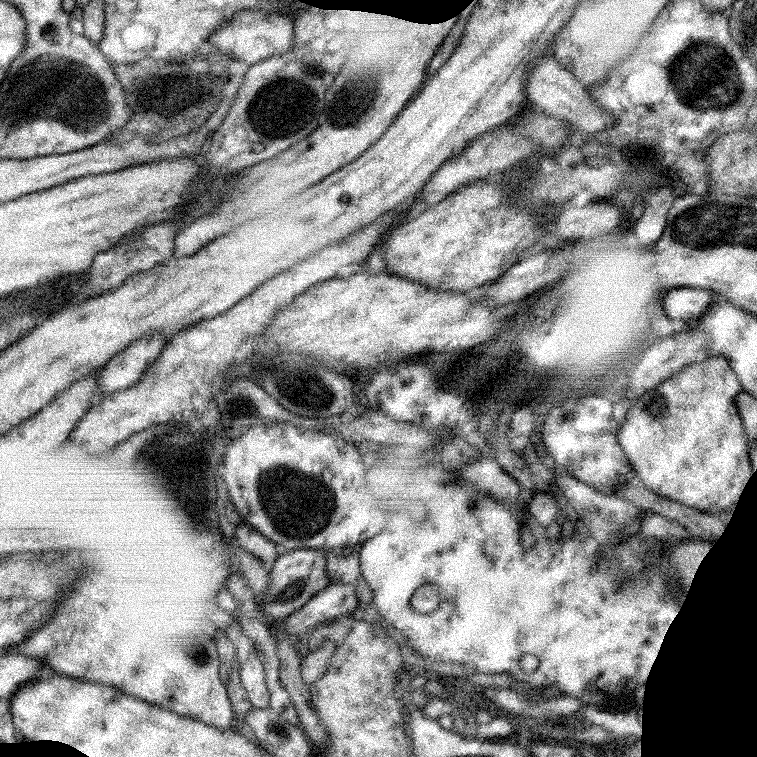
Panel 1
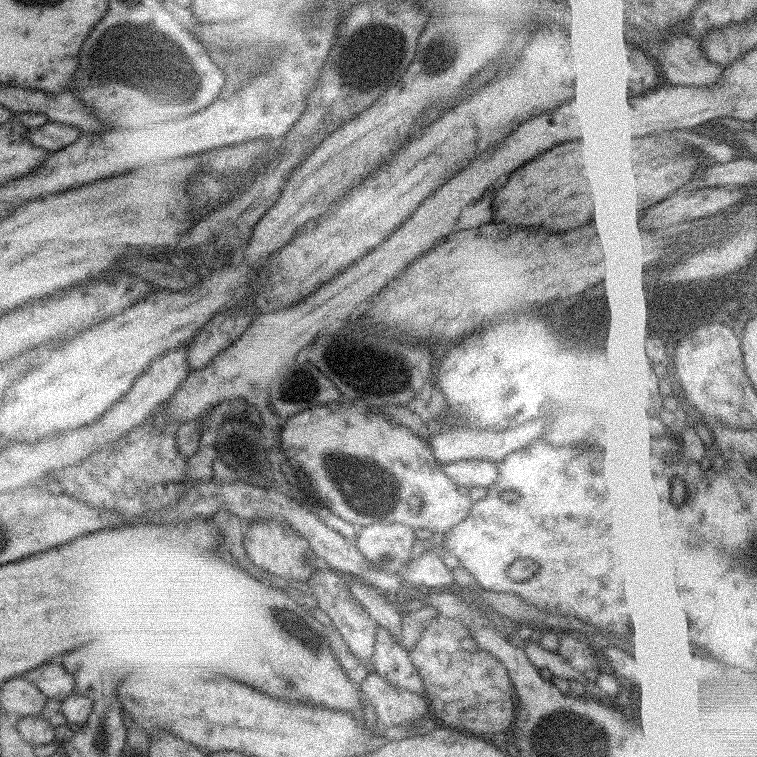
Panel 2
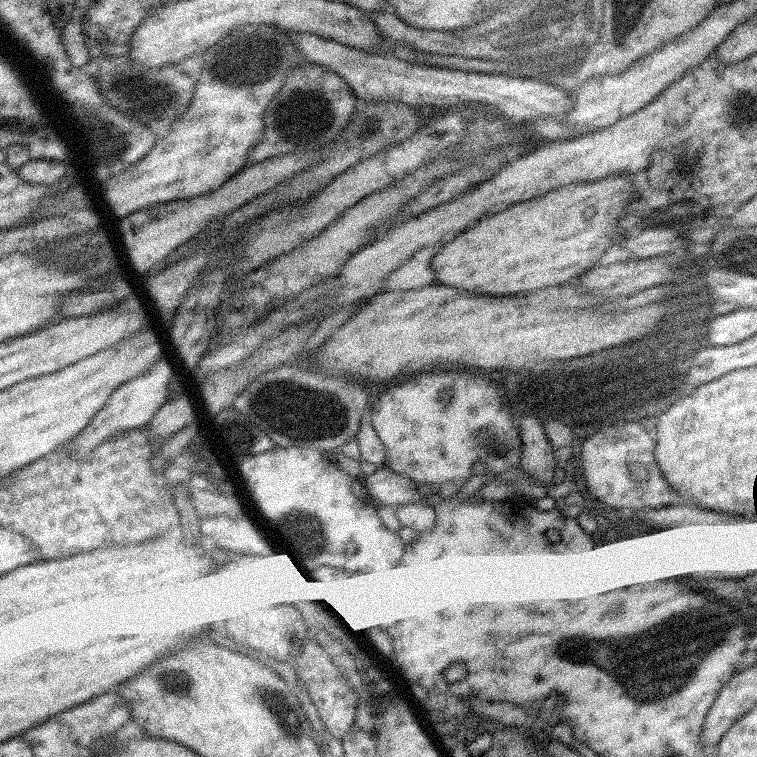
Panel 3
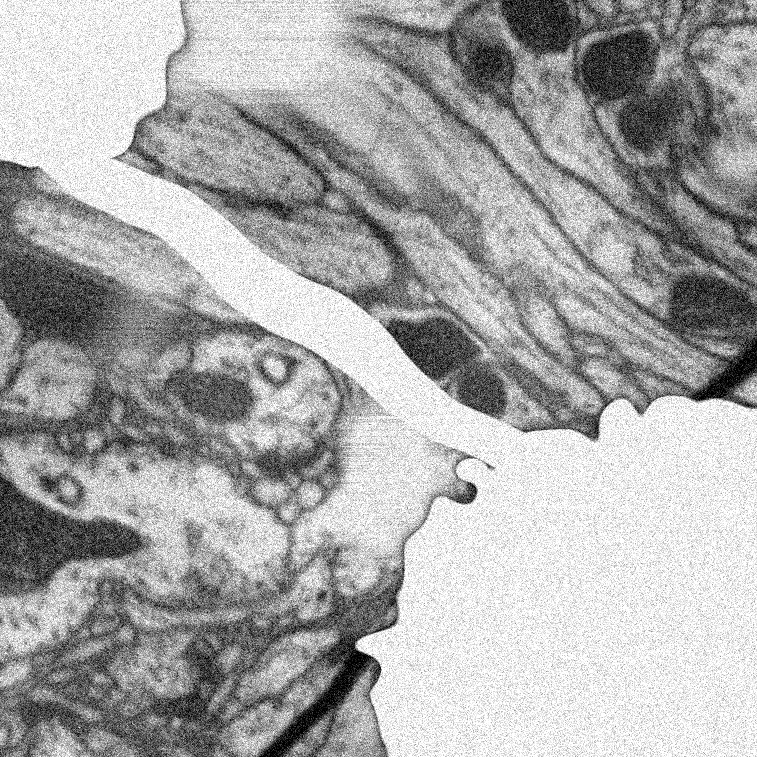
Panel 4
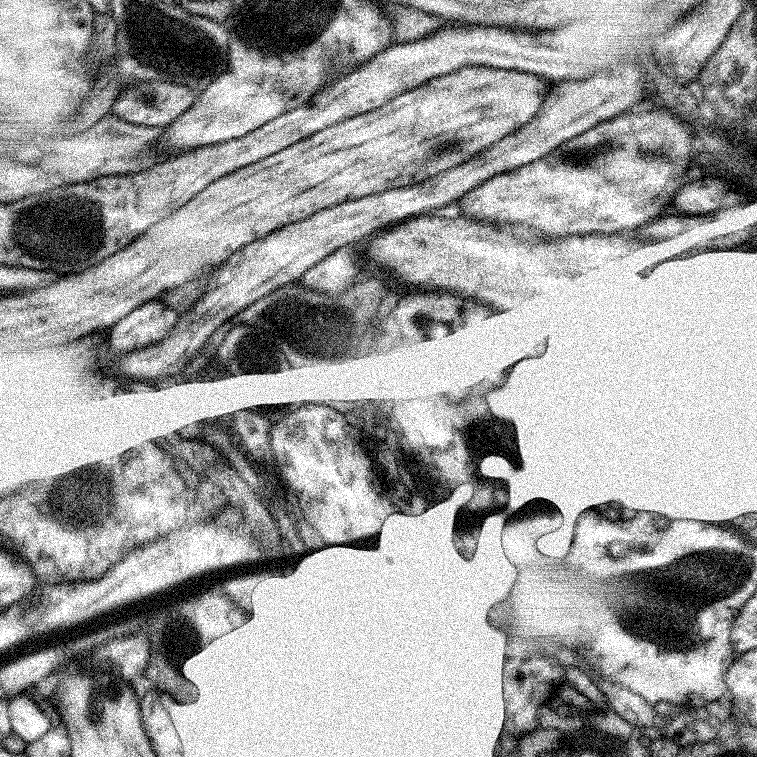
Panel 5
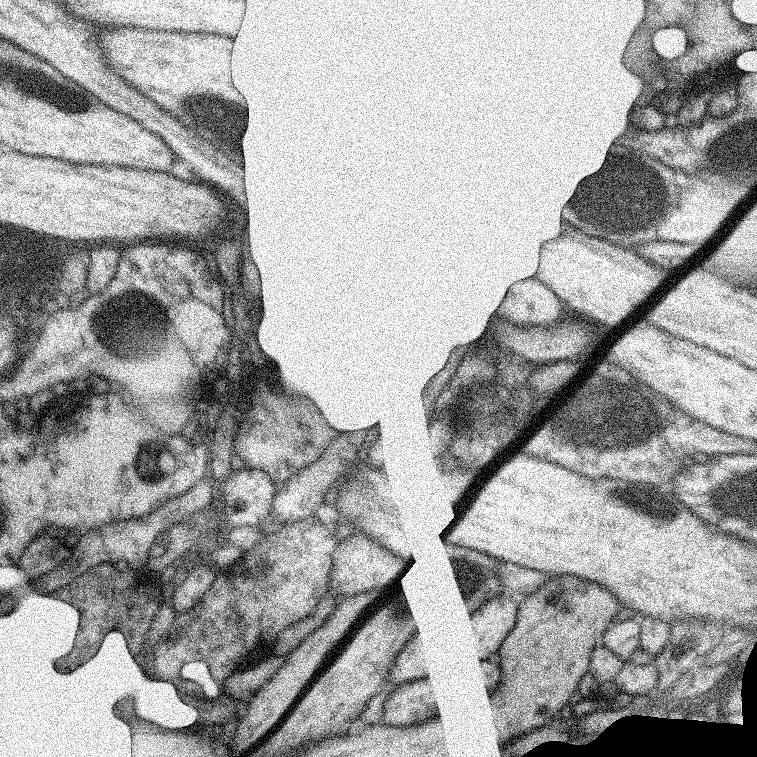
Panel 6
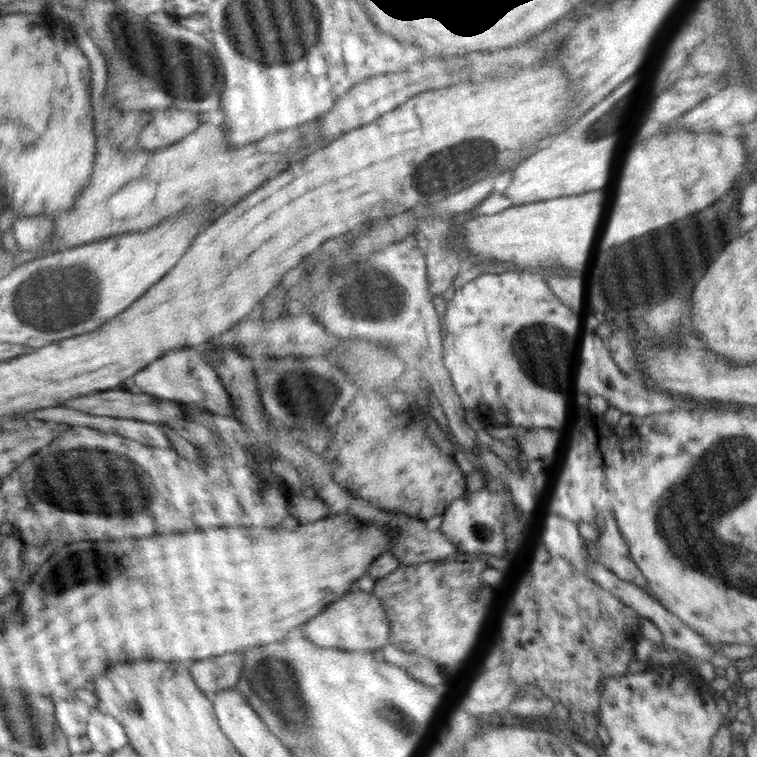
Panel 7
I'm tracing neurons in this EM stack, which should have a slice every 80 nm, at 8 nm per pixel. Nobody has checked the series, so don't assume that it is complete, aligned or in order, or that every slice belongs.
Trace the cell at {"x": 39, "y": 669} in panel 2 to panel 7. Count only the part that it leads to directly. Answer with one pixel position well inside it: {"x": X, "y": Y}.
{"x": 106, "y": 734}

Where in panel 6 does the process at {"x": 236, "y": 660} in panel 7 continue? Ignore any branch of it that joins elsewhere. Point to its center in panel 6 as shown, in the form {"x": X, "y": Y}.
{"x": 523, "y": 580}

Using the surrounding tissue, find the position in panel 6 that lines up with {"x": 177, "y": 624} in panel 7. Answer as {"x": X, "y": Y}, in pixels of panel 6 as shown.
{"x": 540, "y": 539}

